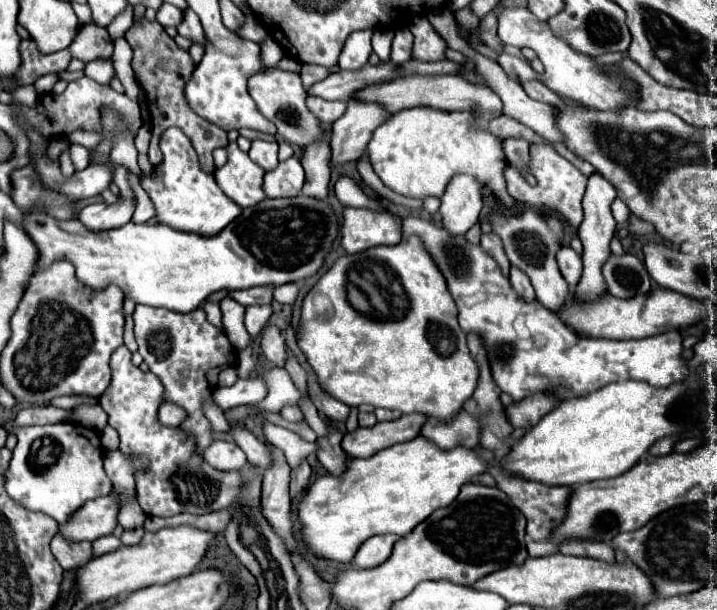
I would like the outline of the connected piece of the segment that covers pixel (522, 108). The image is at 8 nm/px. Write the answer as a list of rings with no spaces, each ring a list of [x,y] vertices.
[[[470,47],[470,51],[466,53],[466,57],[476,63],[476,71],[486,79],[486,83],[490,83],[490,89],[502,99],[502,103],[504,103],[502,113],[504,113],[506,117],[512,117],[512,119],[520,121],[522,125],[530,127],[536,135],[540,135],[542,139],[546,139],[546,141],[550,141],[550,143],[562,143],[562,141],[564,141],[564,135],[562,135],[562,133],[558,131],[558,127],[556,127],[556,109],[554,109],[552,105],[546,105],[546,103],[540,103],[540,101],[530,99],[530,97],[526,95],[526,91],[522,89],[520,83],[514,83],[508,75],[504,75],[504,71],[502,71],[502,67],[500,67],[498,63],[494,63],[494,61],[486,59],[484,55],[476,53],[472,47]]]

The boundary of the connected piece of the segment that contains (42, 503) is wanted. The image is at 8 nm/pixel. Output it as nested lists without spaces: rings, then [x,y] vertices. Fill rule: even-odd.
[[[10,421],[4,427],[16,431],[18,437],[14,457],[6,471],[6,493],[14,497],[14,501],[34,511],[42,511],[64,525],[86,501],[110,493],[110,479],[102,467],[102,443],[98,431],[70,421],[18,429],[14,429],[14,423]]]

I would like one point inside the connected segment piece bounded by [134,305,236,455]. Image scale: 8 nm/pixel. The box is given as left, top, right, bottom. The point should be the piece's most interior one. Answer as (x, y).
(183, 350)

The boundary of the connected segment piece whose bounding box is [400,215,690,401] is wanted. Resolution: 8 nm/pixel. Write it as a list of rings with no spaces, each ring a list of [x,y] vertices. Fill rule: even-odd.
[[[402,217],[400,221],[402,239],[408,239],[410,235],[420,237],[424,249],[434,259],[436,267],[446,279],[448,291],[456,301],[458,307],[458,321],[462,331],[476,333],[482,339],[482,345],[488,353],[488,363],[492,369],[492,377],[496,385],[508,393],[514,401],[520,401],[524,397],[530,397],[538,391],[558,391],[562,397],[582,397],[592,391],[602,389],[608,383],[614,381],[646,381],[652,387],[668,387],[672,383],[678,383],[686,377],[690,377],[690,369],[686,367],[686,361],[682,355],[682,335],[678,331],[668,331],[656,337],[646,339],[628,339],[628,341],[610,341],[610,339],[578,339],[574,331],[558,319],[552,311],[546,311],[542,303],[526,301],[522,299],[510,285],[510,279],[504,277],[498,263],[492,255],[488,255],[480,245],[468,243],[462,235],[450,235],[444,227],[438,227],[436,223],[424,219],[424,217]]]

